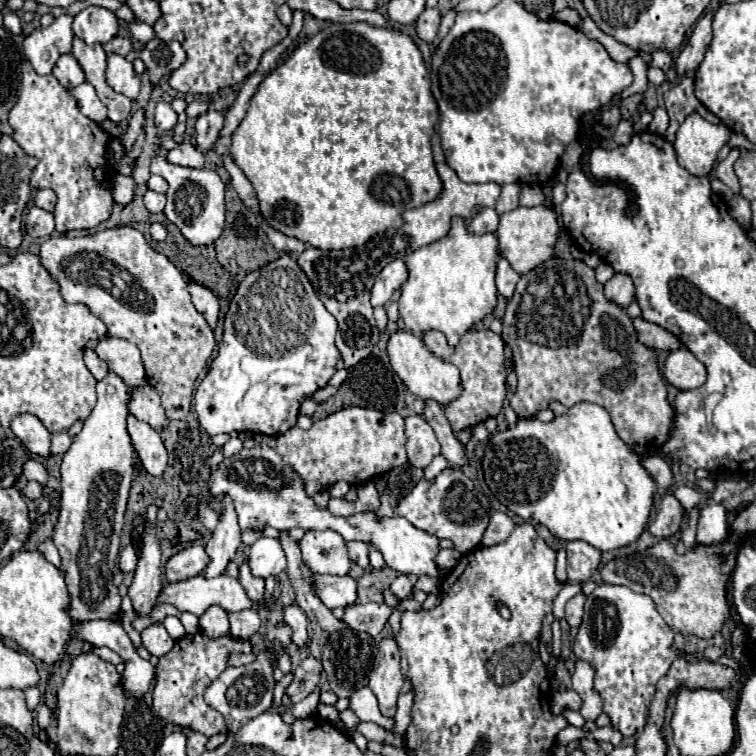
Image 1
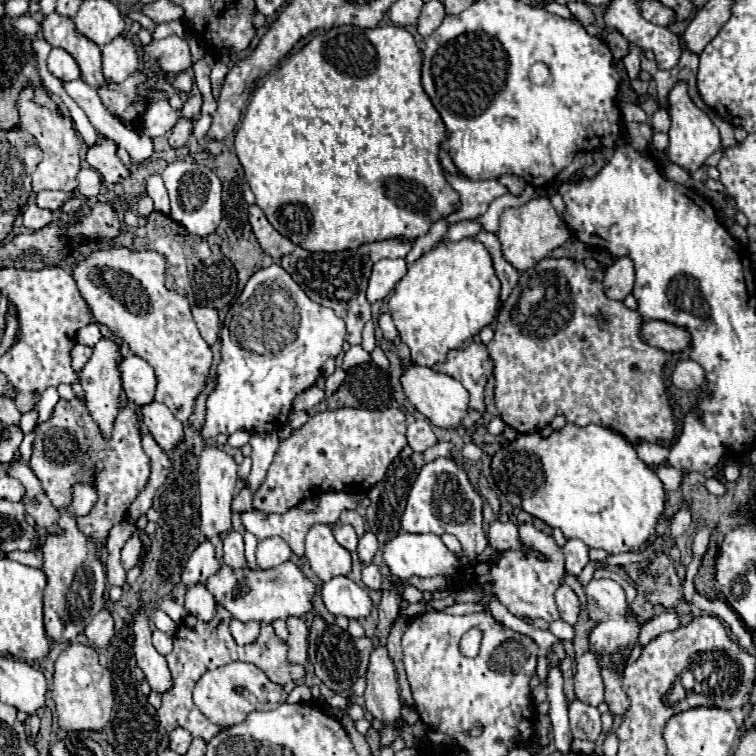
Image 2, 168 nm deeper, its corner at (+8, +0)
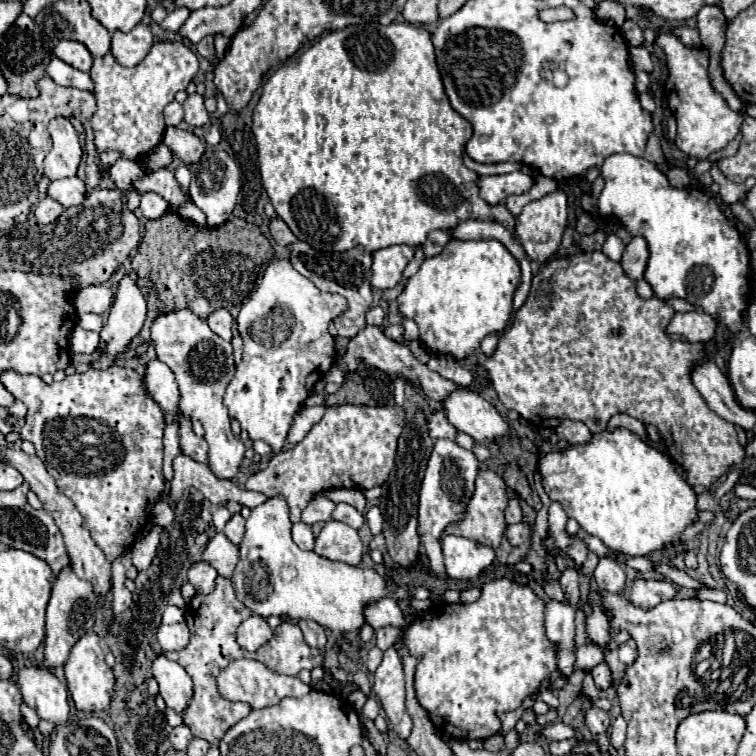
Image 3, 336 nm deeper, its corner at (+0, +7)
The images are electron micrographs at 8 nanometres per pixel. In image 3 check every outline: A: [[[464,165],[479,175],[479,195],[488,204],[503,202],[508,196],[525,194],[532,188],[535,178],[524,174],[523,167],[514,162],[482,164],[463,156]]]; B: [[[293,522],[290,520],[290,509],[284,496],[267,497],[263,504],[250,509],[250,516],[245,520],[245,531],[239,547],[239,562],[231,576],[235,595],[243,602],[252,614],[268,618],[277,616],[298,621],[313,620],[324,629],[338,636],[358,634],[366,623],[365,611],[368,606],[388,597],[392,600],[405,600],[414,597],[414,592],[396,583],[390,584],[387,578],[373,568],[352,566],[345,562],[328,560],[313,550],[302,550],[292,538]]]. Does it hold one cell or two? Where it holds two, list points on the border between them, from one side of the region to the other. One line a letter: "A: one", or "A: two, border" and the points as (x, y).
A: two, border (521, 169), (501, 174), (481, 175), (479, 177)
B: one

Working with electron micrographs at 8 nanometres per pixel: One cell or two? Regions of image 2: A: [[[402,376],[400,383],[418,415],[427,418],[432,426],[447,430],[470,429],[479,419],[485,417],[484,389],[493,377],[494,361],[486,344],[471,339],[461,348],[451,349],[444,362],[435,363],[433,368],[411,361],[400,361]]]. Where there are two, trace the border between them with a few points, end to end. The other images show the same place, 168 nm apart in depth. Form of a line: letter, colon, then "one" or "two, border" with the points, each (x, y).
A: two, border (432, 368), (453, 376), (468, 393), (467, 408), (459, 423), (460, 428)

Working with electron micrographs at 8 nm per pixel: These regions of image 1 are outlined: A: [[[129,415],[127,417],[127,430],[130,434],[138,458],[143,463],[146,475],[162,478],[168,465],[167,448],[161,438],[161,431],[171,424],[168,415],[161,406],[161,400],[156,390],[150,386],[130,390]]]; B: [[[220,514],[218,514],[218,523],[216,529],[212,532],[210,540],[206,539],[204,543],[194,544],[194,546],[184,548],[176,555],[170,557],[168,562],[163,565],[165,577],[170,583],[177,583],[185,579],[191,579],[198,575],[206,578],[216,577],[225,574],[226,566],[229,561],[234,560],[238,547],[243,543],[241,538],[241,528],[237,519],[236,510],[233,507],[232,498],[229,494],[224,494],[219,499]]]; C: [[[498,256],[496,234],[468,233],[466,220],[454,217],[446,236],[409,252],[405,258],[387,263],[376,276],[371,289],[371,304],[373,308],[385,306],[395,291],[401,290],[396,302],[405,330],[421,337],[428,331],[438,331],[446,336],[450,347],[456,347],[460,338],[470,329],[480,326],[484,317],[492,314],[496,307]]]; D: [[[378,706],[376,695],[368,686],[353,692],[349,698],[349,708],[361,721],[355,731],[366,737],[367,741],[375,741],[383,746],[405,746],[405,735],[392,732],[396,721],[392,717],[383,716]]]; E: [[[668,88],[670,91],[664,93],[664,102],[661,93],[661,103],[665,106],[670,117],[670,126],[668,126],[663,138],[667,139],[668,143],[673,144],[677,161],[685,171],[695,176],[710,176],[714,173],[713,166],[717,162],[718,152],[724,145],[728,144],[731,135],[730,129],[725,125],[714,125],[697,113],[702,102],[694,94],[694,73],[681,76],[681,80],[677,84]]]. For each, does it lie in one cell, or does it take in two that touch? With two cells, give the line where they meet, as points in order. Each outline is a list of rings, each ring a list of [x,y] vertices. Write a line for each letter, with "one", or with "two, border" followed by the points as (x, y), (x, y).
A: two, border (129, 414), (131, 413), (140, 420), (147, 422), (159, 433)
B: two, border (204, 543), (208, 564), (201, 574)
C: two, border (404, 258), (408, 274), (401, 284), (401, 289)
D: two, border (361, 722), (375, 722), (391, 731)
E: two, border (696, 111), (694, 110), (679, 125), (673, 144)

